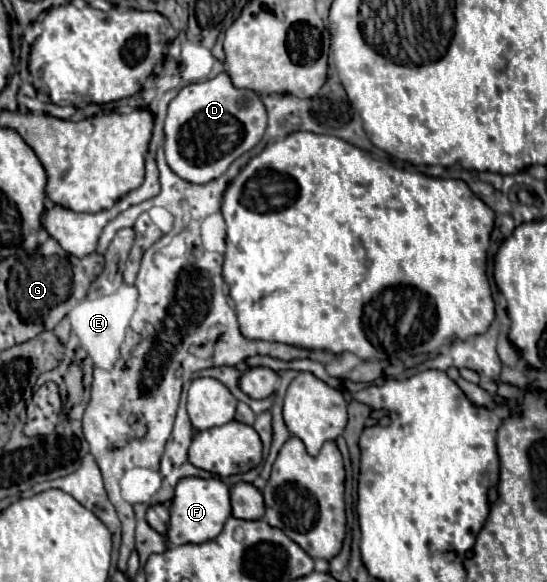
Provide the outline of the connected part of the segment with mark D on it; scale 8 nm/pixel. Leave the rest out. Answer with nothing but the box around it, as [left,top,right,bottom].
[165,72,267,184]

